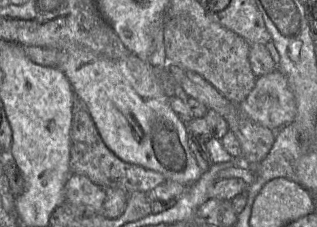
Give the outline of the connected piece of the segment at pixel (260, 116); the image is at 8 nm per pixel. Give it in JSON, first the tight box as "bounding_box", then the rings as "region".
{"bounding_box":[240,69,297,132],"region":[[[279,69],[257,77],[254,88],[246,99],[240,103],[240,108],[254,122],[275,132],[290,124],[297,112],[294,95],[289,89],[285,75]]]}

